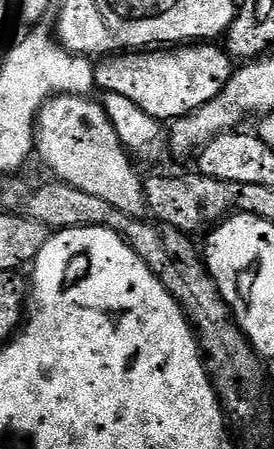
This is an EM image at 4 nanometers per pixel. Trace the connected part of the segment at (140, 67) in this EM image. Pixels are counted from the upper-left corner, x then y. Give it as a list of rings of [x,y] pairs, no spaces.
[[[205,41],[200,45],[177,45],[172,49],[137,49],[132,53],[117,53],[112,57],[102,58],[96,64],[93,82],[98,88],[102,87],[102,92],[119,93],[119,97],[135,101],[135,105],[139,105],[139,109],[143,109],[143,113],[147,113],[153,119],[172,121],[182,119],[184,115],[207,105],[207,101],[219,97],[219,93],[233,76],[234,70],[235,63],[229,52]]]

